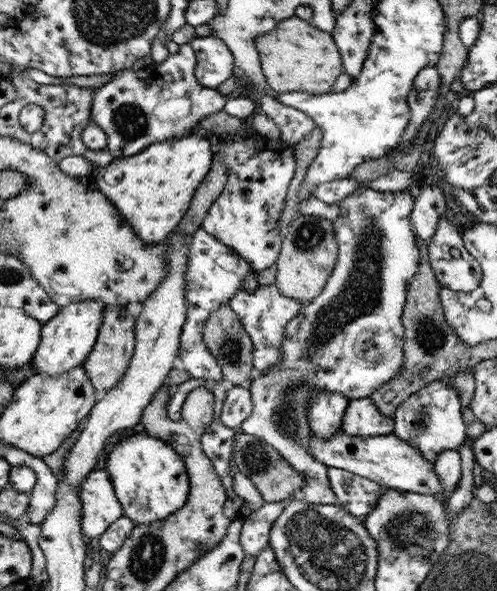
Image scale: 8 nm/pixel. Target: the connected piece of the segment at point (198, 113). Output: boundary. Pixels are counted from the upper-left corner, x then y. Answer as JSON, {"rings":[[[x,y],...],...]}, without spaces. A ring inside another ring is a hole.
{"rings":[[[190,44],[179,45],[180,51],[169,55],[161,64],[145,67],[143,72],[123,70],[106,81],[102,87],[94,87],[90,117],[91,122],[98,124],[107,133],[107,147],[115,158],[128,158],[136,155],[153,143],[167,139],[180,139],[198,132],[199,122],[214,116],[227,104],[228,97],[221,95],[216,88],[206,88],[199,83],[195,75],[198,57]]]}

